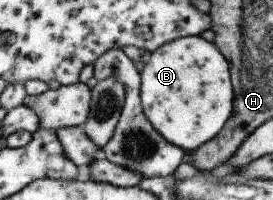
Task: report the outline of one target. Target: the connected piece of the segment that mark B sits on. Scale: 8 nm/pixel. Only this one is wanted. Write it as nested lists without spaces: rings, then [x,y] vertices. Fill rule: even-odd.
[[[185,36],[181,38],[177,38],[172,42],[167,42],[167,44],[163,44],[159,46],[157,50],[146,54],[145,59],[141,63],[141,67],[139,68],[140,72],[140,88],[139,88],[139,101],[141,110],[145,118],[153,129],[169,144],[173,144],[181,150],[185,151],[187,155],[189,155],[193,150],[196,150],[201,144],[208,142],[213,136],[216,136],[223,127],[223,124],[229,119],[229,116],[233,112],[233,94],[231,89],[230,82],[230,73],[228,63],[225,61],[225,58],[217,51],[217,48],[214,46],[212,42],[206,42],[203,38],[199,36]]]

